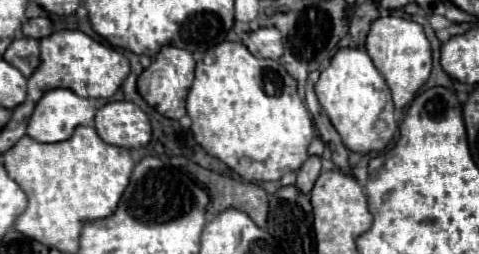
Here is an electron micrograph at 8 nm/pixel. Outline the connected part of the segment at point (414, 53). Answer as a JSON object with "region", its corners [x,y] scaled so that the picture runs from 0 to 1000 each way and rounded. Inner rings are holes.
{"region":[[[791,67],[775,98],[762,185],[820,366],[825,429],[846,429],[900,295],[900,177],[883,130],[883,106],[841,67]]]}

